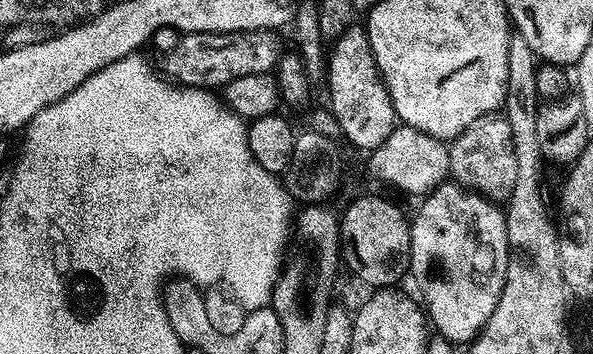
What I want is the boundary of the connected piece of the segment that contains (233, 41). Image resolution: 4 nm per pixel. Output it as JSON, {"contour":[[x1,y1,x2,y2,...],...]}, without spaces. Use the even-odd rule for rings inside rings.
{"contour":[[274,30,247,32,188,32,166,56,166,72,183,88,222,90,233,79,273,73,280,55,279,33]]}

